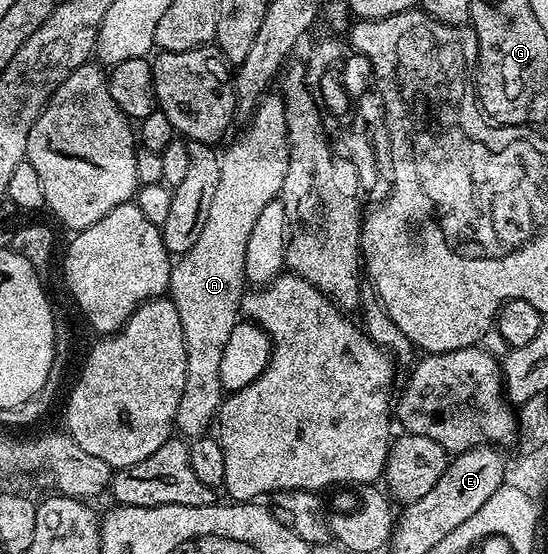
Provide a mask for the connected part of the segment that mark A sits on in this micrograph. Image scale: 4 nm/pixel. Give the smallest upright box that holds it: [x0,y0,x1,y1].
[169,93,291,437]

